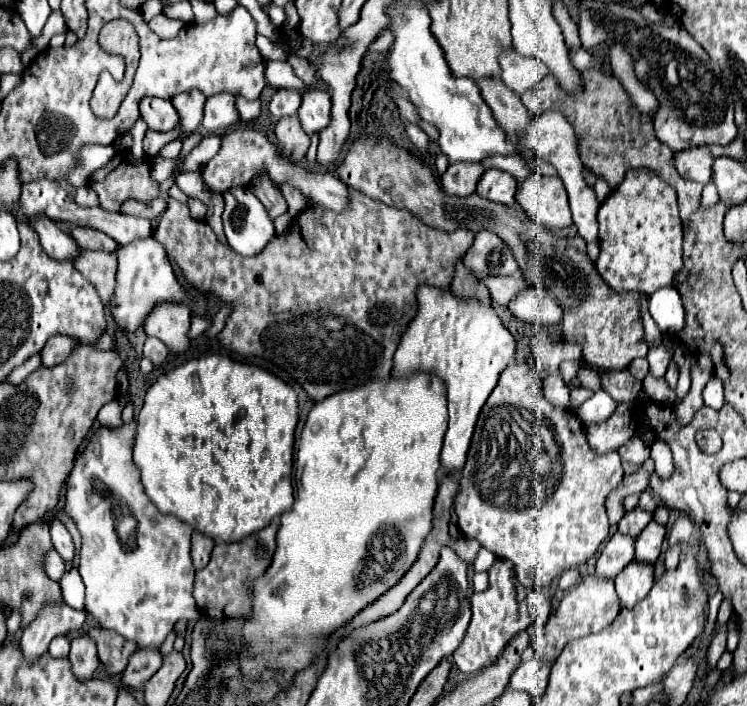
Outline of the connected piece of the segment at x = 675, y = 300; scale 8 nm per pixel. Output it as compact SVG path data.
M663 287L649 297L649 313L659 329L679 335L685 329L685 307L675 287Z

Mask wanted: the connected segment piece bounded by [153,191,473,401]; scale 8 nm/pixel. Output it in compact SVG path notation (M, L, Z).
M353 191L353 201L351 201L351 207L349 211L343 211L343 213L333 213L329 209L319 209L319 215L315 215L313 211L303 211L301 215L297 215L293 219L293 225L291 225L291 233L287 239L283 237L273 237L265 249L259 253L259 255L253 255L253 257L243 257L235 251L231 251L231 247L227 245L221 245L213 233L213 229L205 223L205 221L197 221L189 215L189 207L185 203L179 203L175 199L167 199L167 209L163 211L161 219L159 219L159 225L155 229L155 239L159 239L165 249L167 249L167 257L173 259L183 275L187 277L187 281L191 285L195 285L197 289L201 291L213 291L215 295L223 297L223 301L227 303L233 303L233 313L231 317L227 319L227 325L225 329L217 335L219 341L231 349L231 351L237 351L237 353L243 353L243 355L259 355L259 357L269 357L269 361L279 361L279 367L291 367L291 375L293 379L305 389L305 393L309 395L311 401L321 401L341 389L351 389L353 385L361 385L373 377L379 377L379 379L389 379L391 377L391 369L393 369L393 355L397 351L397 345L399 345L399 339L401 335L405 333L407 325L411 323L411 319L415 319L417 315L417 289L423 287L423 285L429 285L429 287L439 287L443 291L449 291L451 289L451 283L453 283L453 277L455 277L455 265L459 261L459 257L465 255L465 251L471 247L473 243L473 233L471 231L463 231L463 229L457 229L457 231L441 231L441 229L433 229L429 225L425 225L423 221L419 221L417 215L413 215L411 211L407 209L395 209L395 207L389 207L385 203L379 203L375 199L369 199L367 195L363 193L357 193Z

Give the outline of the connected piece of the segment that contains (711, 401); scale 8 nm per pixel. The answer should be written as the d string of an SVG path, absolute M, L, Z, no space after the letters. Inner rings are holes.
M711 377L711 381L705 385L703 399L705 399L705 405L713 409L721 409L725 397L723 397L723 383L717 377Z

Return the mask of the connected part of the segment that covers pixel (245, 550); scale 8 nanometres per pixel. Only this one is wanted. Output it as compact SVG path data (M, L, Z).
M273 521L269 527L257 533L251 533L237 543L223 543L223 541L215 543L209 565L197 571L197 577L195 577L193 595L201 615L209 619L219 619L219 621L237 617L237 615L241 617L251 615L251 587L247 581L259 579L271 565L273 553L275 553L277 529L279 529L279 523Z

